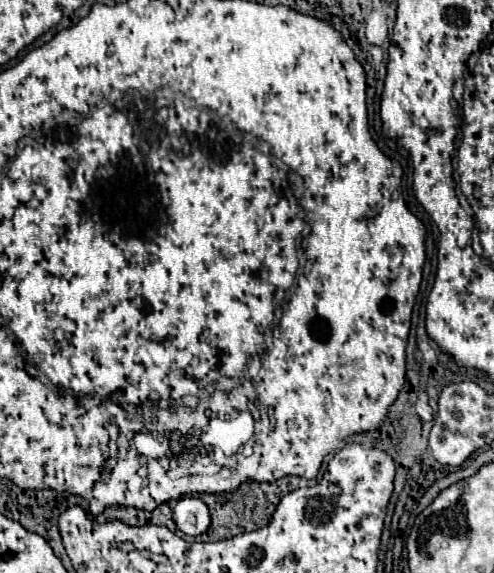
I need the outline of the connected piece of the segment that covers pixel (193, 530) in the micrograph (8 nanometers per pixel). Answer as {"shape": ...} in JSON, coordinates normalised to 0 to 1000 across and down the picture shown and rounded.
{"shape":[[[374,866],[350,890],[350,908],[374,935],[403,935],[427,918],[427,897],[411,873]]]}

